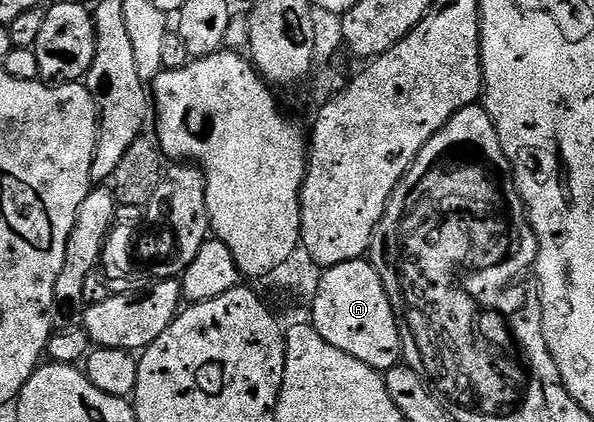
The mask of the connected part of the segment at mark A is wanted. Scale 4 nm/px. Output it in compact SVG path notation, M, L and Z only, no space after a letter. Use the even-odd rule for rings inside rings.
M368 260L348 261L328 266L322 272L318 291L311 298L311 324L331 347L367 363L378 371L389 370L402 360L401 332L393 314L381 276Z

